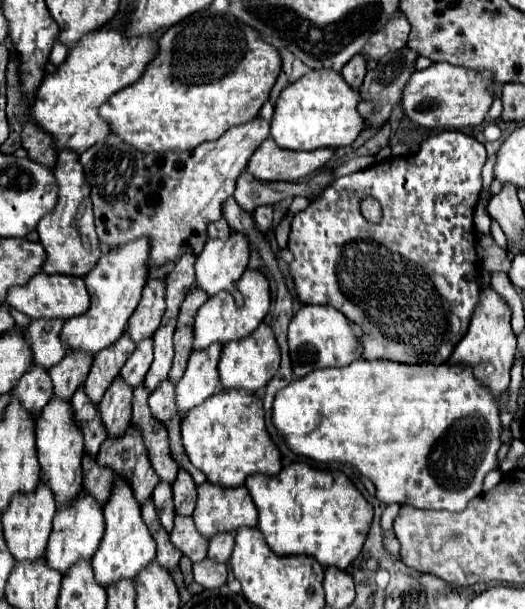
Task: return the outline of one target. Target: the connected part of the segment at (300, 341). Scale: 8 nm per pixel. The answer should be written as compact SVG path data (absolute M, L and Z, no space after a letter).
M304 305L292 319L288 329L290 357L296 377L322 367L344 367L362 357L362 329L346 319L338 309L328 305Z

